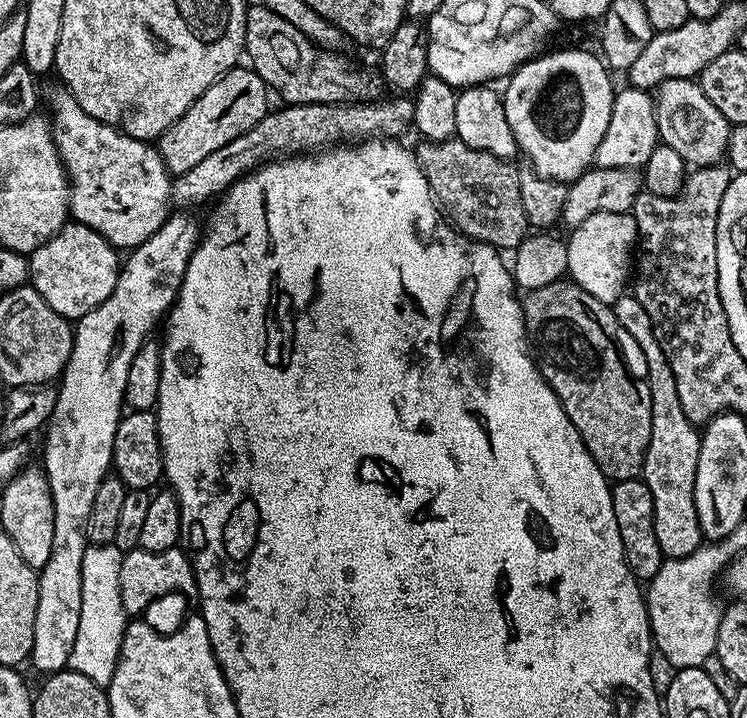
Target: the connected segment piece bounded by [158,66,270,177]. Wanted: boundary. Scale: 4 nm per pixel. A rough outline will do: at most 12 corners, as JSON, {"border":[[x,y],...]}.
{"border":[[232,68],[158,138],[173,177],[258,126],[270,89]]}

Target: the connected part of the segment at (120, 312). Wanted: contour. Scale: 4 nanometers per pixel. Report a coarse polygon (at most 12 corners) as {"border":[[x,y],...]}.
{"border":[[169,215],[74,324],[46,425],[54,547],[30,664],[68,668],[130,362],[201,221]]}

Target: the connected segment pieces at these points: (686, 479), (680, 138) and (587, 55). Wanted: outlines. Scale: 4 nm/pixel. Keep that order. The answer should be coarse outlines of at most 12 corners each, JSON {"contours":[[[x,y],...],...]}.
{"contours":[[[635,294],[611,309],[644,355],[652,421],[642,479],[667,559],[702,543],[700,432]],[[695,79],[653,100],[659,141],[685,165],[725,157],[731,124]],[[595,51],[547,52],[502,99],[537,176],[593,167],[614,87]]]}

